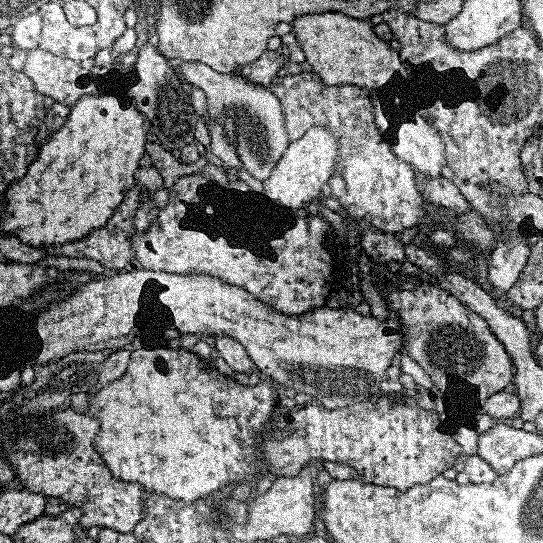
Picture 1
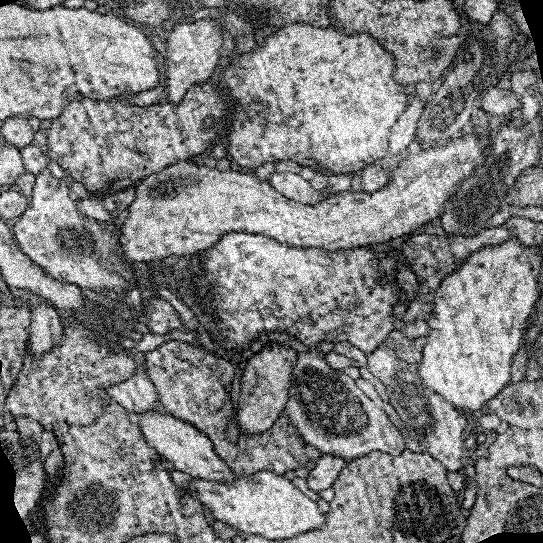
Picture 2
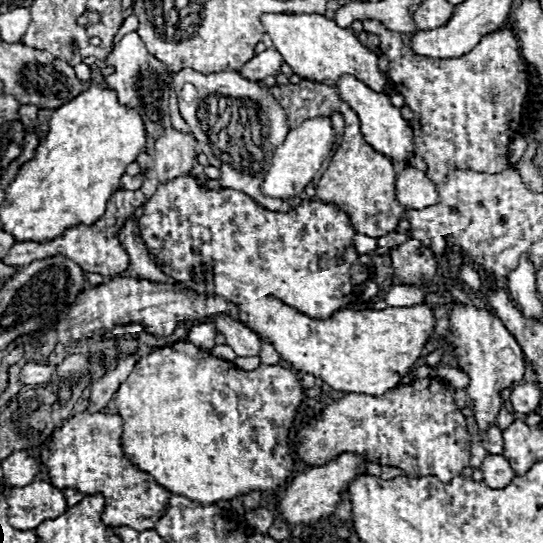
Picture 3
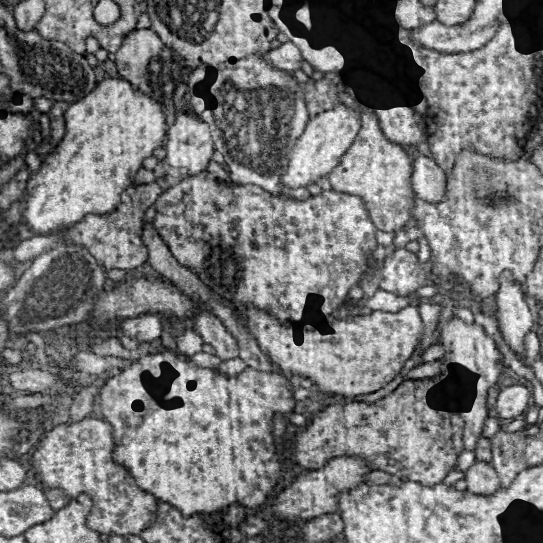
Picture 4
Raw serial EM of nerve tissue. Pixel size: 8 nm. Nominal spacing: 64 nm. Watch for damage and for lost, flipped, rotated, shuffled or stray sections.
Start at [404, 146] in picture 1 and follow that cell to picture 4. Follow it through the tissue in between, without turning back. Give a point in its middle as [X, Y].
[398, 122]

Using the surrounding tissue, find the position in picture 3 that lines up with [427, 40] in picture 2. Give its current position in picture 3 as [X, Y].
[77, 450]

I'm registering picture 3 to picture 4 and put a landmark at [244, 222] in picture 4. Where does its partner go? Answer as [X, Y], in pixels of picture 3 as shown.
[228, 227]

